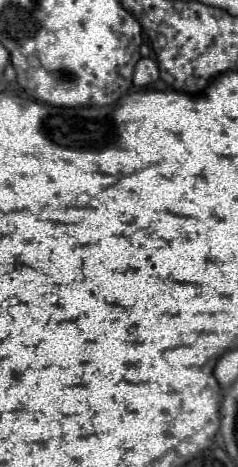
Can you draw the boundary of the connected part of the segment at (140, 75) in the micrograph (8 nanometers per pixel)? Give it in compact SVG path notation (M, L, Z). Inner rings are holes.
M141 58L137 62L137 68L135 68L135 74L133 74L133 84L135 86L147 86L151 82L155 82L159 78L159 68L155 64L155 60L151 58Z

